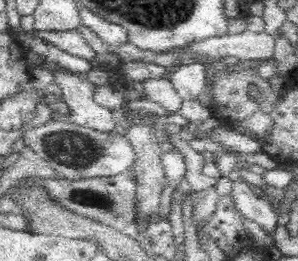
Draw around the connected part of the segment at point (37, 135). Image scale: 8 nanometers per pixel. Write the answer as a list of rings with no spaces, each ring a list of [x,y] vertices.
[[[54,116],[41,127],[35,127],[23,135],[25,146],[40,159],[47,161],[57,176],[69,180],[91,179],[91,177],[115,177],[129,173],[135,165],[135,150],[126,136],[96,131],[77,123],[61,121]]]

